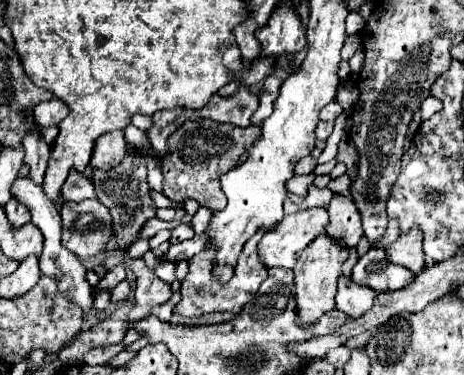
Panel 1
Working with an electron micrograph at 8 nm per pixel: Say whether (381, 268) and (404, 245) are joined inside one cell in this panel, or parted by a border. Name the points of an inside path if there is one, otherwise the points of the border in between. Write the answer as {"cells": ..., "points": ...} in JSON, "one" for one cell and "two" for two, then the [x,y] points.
{"cells":"two","points":[[383,247],[384,251],[386,251],[386,259],[388,259],[390,263],[405,267],[407,270],[410,270],[412,273],[414,273],[415,276]]}

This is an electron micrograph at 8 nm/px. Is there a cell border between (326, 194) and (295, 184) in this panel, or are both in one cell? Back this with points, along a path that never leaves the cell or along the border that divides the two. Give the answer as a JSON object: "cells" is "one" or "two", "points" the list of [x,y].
{"cells":"two","points":[[302,200],[306,199],[306,195],[308,195],[308,187],[310,187],[310,185],[312,185],[313,183]]}

